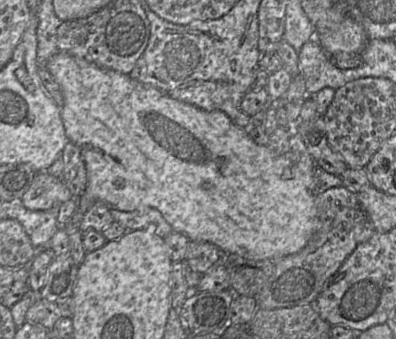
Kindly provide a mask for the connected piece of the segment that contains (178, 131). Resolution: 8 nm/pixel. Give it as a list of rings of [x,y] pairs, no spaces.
[[[65,52],[55,53],[47,62],[47,71],[61,87],[63,105],[60,108],[61,118],[65,128],[65,134],[69,141],[80,148],[87,172],[87,185],[79,197],[73,197],[61,178],[54,177],[43,171],[38,172],[31,185],[21,198],[22,204],[29,210],[48,210],[54,206],[61,206],[64,202],[78,199],[78,206],[74,214],[62,227],[70,235],[79,230],[79,226],[86,211],[96,202],[107,205],[110,209],[131,212],[140,208],[155,208],[161,212],[164,219],[171,225],[173,231],[188,237],[190,241],[210,242],[217,245],[223,253],[234,253],[250,260],[270,259],[275,261],[283,256],[299,252],[318,228],[318,213],[315,205],[317,193],[317,165],[312,156],[293,160],[286,154],[277,155],[267,145],[258,145],[239,128],[234,121],[223,111],[206,111],[191,104],[179,101],[168,96],[157,88],[145,85],[130,75],[122,74],[114,70],[104,69],[81,58],[69,55]]]

